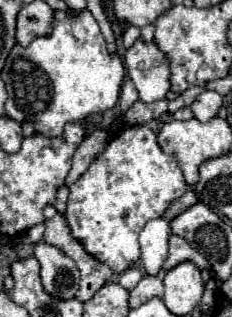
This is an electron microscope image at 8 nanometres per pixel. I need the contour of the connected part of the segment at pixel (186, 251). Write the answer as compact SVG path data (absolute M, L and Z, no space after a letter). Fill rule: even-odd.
M171 235L171 241L169 241L169 257L167 257L163 269L169 271L169 269L173 269L175 265L179 265L179 263L183 263L183 261L191 261L191 263L195 263L199 271L203 271L203 269L211 271L209 261L207 261L201 253L197 253L197 251L185 241L185 237Z

